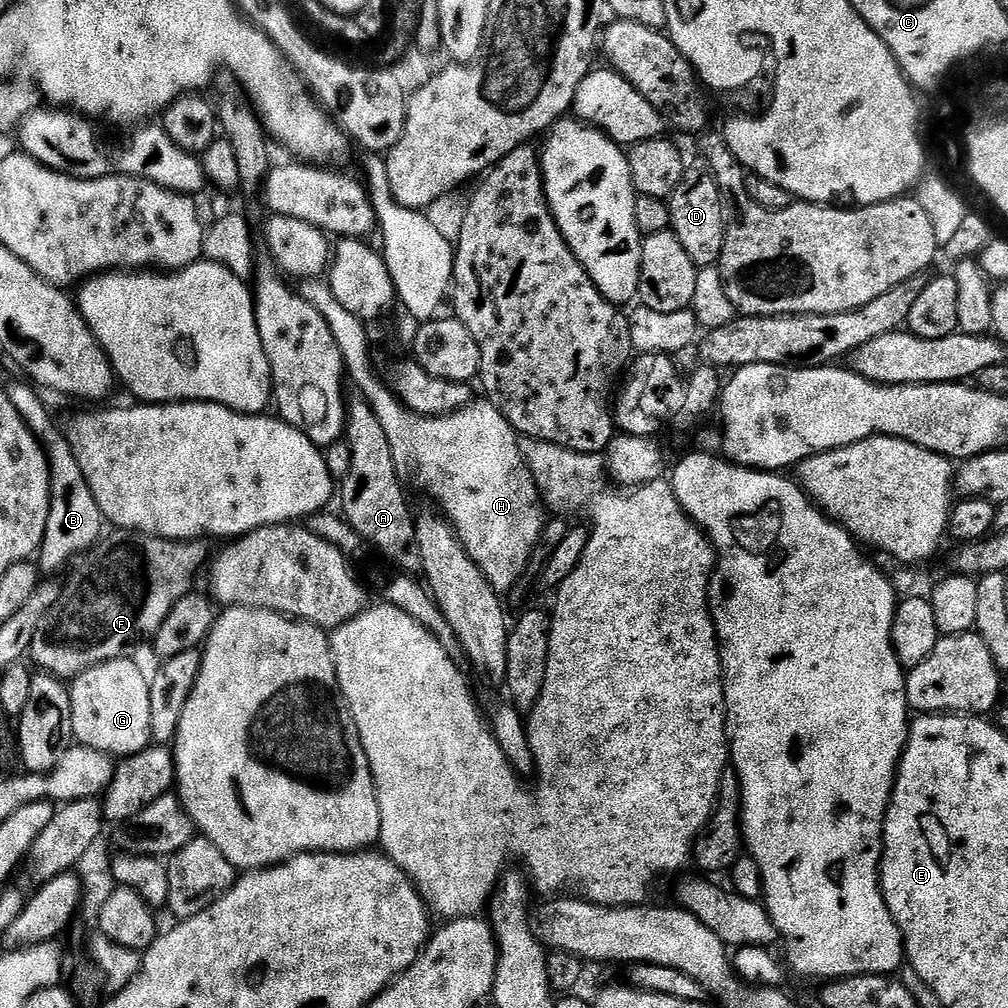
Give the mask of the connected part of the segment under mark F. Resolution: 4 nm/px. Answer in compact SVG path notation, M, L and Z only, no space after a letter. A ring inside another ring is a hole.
M123 530L113 531L113 536L105 535L103 539L91 551L83 557L84 565L77 570L72 576L72 581L66 584L61 591L58 602L54 602L54 606L50 610L50 614L46 614L46 618L42 618L42 626L38 626L38 634L34 634L34 642L32 643L32 651L30 660L33 665L41 673L48 673L51 676L57 676L64 682L71 682L76 679L78 674L82 674L86 670L90 670L99 664L105 664L111 660L122 660L133 655L135 648L140 648L144 643L151 641L158 634L158 630L162 626L162 622L166 622L166 618L170 614L170 610L174 610L174 606L182 598L186 598L189 592L193 591L196 575L205 571L206 565L210 560L210 552L208 556L208 548L203 539L186 540L177 542L174 540L164 540L161 536L145 536L143 532L126 532Z

